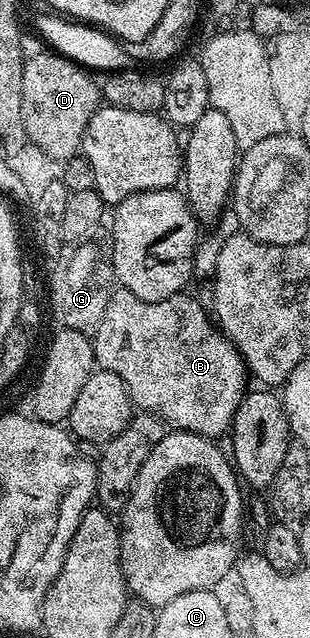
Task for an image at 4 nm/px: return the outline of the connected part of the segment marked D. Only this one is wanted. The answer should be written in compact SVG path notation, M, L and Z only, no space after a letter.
M49 49L39 52L38 55L30 54L26 58L23 65L23 129L29 140L53 161L64 161L80 152L81 138L85 136L87 125L97 108L102 106L102 88L99 83L97 88L97 83L92 77L94 78L81 65Z

